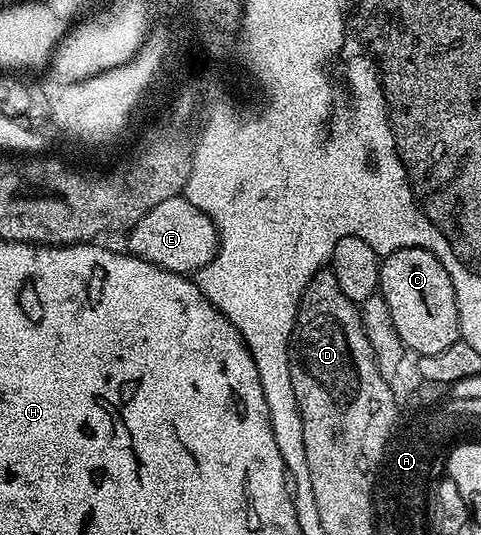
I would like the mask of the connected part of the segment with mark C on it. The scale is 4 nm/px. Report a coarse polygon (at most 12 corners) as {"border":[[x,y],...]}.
{"border":[[427,249],[381,259],[380,295],[414,356],[461,339],[451,277]]}

